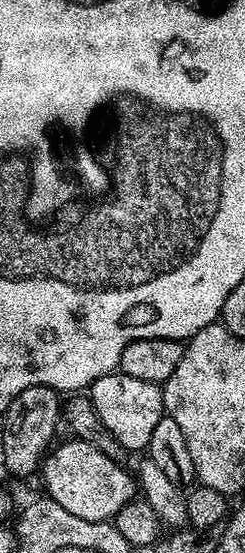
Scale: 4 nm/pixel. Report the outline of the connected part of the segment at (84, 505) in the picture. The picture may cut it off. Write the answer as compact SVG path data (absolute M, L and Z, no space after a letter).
M73 437L67 440L67 443L62 443L59 447L57 444L42 461L40 476L46 486L45 494L56 501L56 505L64 505L68 513L84 517L84 521L113 520L114 515L135 498L135 476L130 476L119 460L100 453L96 445L88 445L88 441Z

